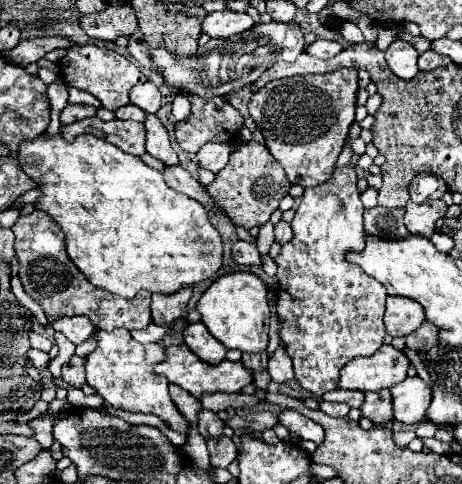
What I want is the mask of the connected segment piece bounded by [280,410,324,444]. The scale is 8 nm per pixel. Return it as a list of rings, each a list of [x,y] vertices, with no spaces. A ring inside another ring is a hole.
[[[284,410],[284,412],[280,414],[280,424],[286,426],[290,432],[298,434],[302,440],[312,440],[312,442],[320,444],[322,438],[324,438],[322,426],[316,424],[316,422],[312,422],[312,420],[306,418],[306,416],[302,416],[302,414],[296,412],[296,410]]]

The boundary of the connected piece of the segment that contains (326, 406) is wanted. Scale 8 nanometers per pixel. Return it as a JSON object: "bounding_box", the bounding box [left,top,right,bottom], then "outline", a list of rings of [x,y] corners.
{"bounding_box":[320,402,350,416],"outline":[[[320,402],[320,410],[326,412],[328,416],[348,416],[350,406],[348,404],[338,404],[338,402]]]}

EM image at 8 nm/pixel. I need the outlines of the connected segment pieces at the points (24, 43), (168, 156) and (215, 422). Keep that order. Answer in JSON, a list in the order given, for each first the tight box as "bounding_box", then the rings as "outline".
[{"bounding_box":[8,36,72,66],"outline":[[[44,36],[44,38],[30,38],[30,40],[20,40],[16,48],[8,54],[10,62],[26,66],[30,62],[40,60],[44,54],[58,50],[58,48],[70,48],[72,42],[64,36]]]},{"bounding_box":[144,114,178,164],"outline":[[[146,114],[144,128],[146,128],[146,152],[162,160],[164,164],[178,164],[178,156],[172,150],[170,136],[162,126],[160,118],[156,114]]]},{"bounding_box":[198,410,224,438],"outline":[[[210,410],[198,412],[198,432],[204,438],[220,438],[222,428],[224,428],[224,422],[218,418],[216,412],[210,412]]]}]

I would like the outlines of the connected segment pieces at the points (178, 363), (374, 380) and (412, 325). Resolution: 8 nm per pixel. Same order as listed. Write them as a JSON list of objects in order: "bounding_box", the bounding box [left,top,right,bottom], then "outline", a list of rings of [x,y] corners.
[{"bounding_box":[154,344,254,398],"outline":[[[174,344],[170,348],[166,348],[166,360],[154,366],[156,374],[162,374],[168,378],[168,382],[178,384],[180,388],[188,390],[192,396],[200,398],[206,392],[240,392],[244,386],[248,386],[254,378],[252,370],[244,368],[242,362],[230,362],[230,360],[222,360],[220,364],[208,364],[202,362],[186,344]]]},{"bounding_box":[340,344,408,390],"outline":[[[382,344],[376,354],[356,358],[340,370],[340,390],[380,390],[392,388],[406,378],[408,358],[390,344]]]},{"bounding_box":[384,296,426,336],"outline":[[[404,296],[386,298],[384,324],[390,336],[408,336],[410,332],[418,330],[424,322],[426,322],[426,314],[420,302]]]}]

